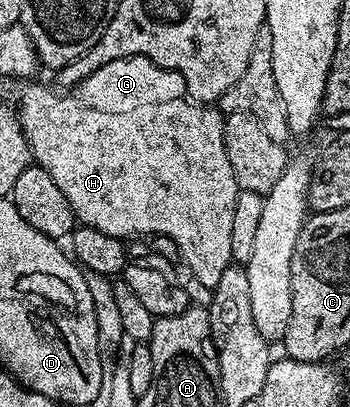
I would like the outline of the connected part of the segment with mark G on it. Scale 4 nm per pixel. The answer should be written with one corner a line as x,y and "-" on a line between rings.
133,55
113,59
113,63
105,63
105,67
97,67
93,75
78,82
77,100
84,109
101,111
104,115
115,115
125,110
140,110
142,107
158,104
182,104
189,98
185,79
177,71
162,69
148,57

